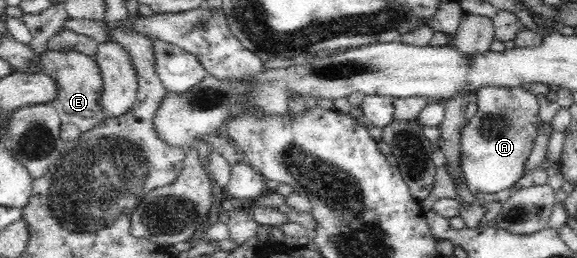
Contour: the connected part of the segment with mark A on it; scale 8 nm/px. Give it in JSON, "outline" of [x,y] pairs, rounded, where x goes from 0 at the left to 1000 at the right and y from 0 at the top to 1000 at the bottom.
{"outline":[[[842,329],[820,384],[828,403],[828,434],[811,465],[795,535],[802,694],[820,752],[884,733],[908,678],[908,643],[934,523],[932,372],[906,341]]]}

